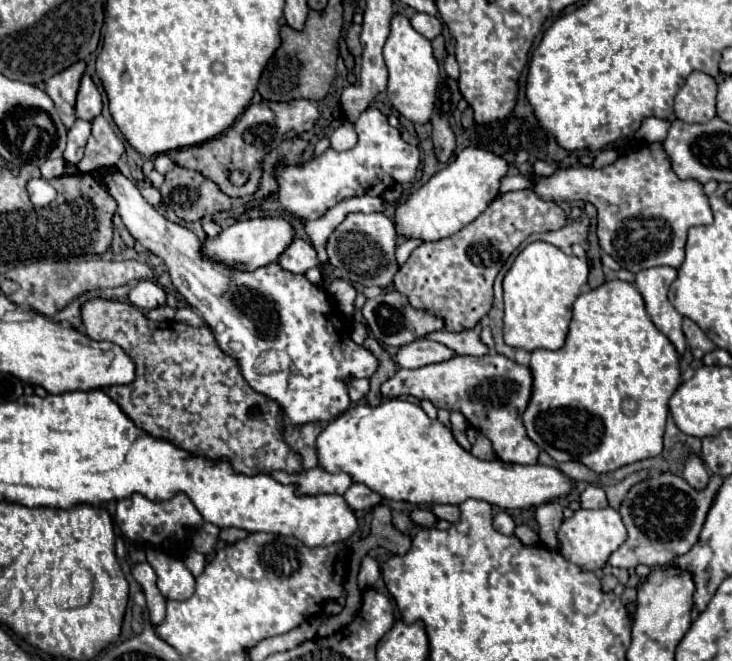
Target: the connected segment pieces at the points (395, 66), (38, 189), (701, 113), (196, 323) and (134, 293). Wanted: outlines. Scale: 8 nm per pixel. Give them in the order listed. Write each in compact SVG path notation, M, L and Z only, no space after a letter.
M394 15L392 19L392 31L384 47L384 61L388 67L388 85L386 85L388 101L408 121L426 125L434 111L440 69L432 55L430 41L426 37L420 37L420 33L412 29L410 21L404 15Z
M30 179L26 189L34 207L46 207L56 199L56 189L46 179Z
M692 71L674 99L674 113L684 123L704 123L716 115L716 81Z
M190 307L178 309L176 315L174 315L174 319L180 321L180 323L186 323L186 325L190 325L190 327L202 327L202 325L204 325L204 319L202 319L194 309L190 309Z
M138 281L130 291L130 303L136 305L142 311L162 307L166 305L166 293L164 289L154 281Z

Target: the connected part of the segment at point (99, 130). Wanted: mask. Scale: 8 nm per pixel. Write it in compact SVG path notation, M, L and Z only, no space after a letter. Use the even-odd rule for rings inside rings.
M100 115L92 121L92 135L88 139L84 161L80 161L78 171L90 173L96 165L116 165L122 153L124 153L122 139L114 133L112 123Z

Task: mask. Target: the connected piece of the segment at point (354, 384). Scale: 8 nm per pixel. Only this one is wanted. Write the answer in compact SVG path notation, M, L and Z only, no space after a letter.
M352 377L352 379L346 381L346 385L348 385L350 399L352 399L354 403L360 401L362 397L366 397L366 393L368 393L368 379L356 379L356 377Z

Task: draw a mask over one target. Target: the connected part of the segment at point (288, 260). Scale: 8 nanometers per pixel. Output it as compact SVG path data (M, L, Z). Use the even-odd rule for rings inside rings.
M294 239L288 249L278 257L278 265L292 273L304 273L318 265L314 247L304 239Z

